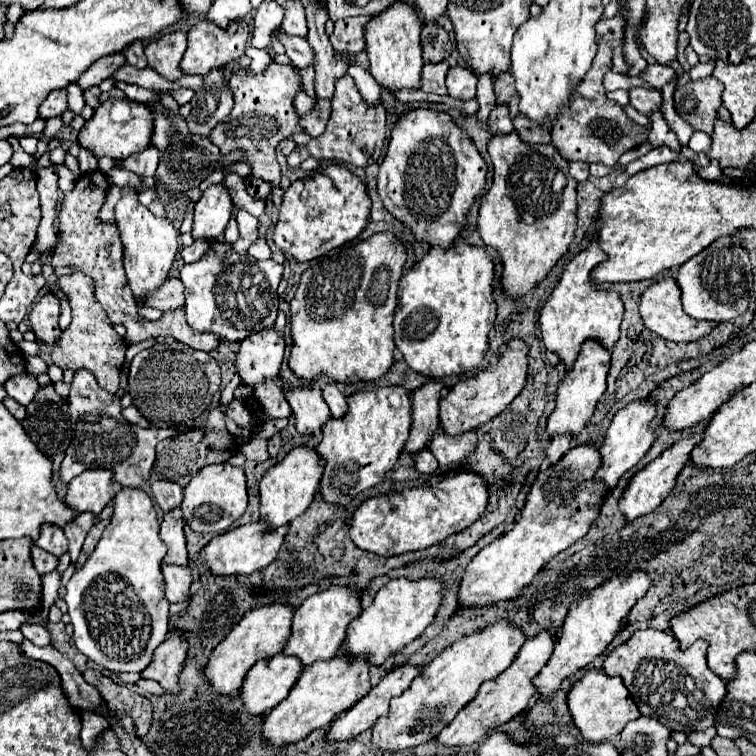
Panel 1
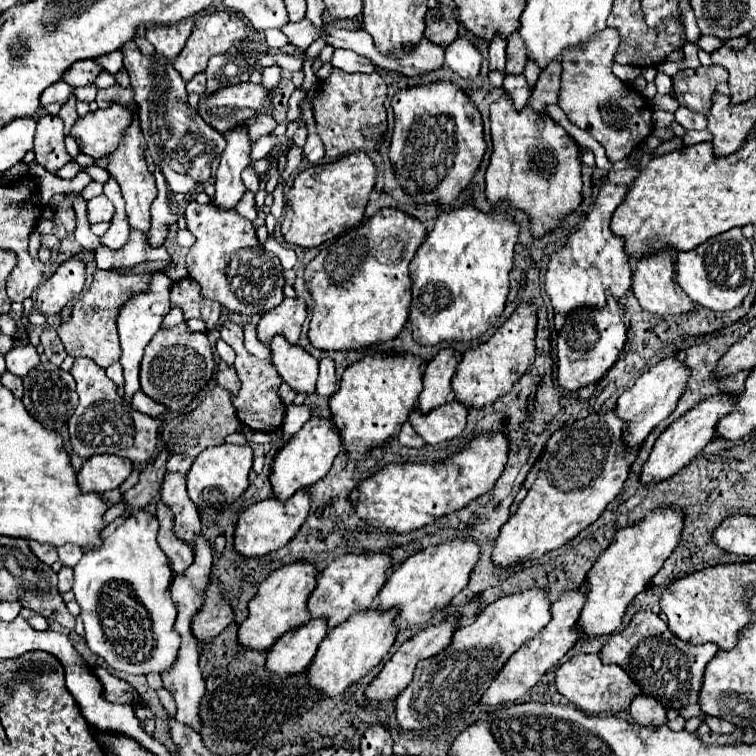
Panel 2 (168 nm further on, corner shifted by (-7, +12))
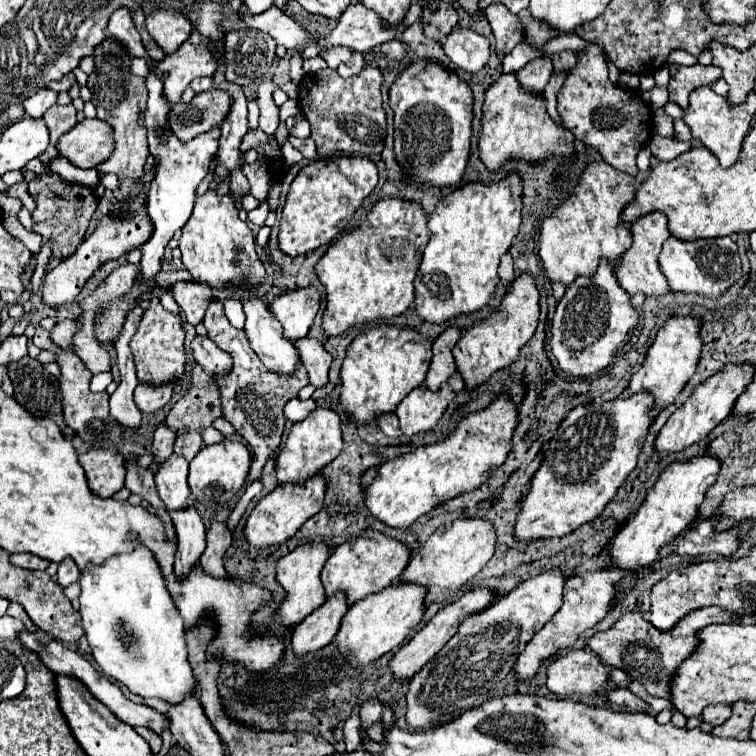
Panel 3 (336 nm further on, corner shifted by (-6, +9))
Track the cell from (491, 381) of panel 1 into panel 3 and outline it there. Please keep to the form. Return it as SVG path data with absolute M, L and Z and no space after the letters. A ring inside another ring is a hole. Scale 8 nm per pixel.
M522 273L514 279L512 287L506 291L500 301L500 309L490 313L480 323L474 323L470 329L462 333L454 347L458 373L464 377L466 387L476 387L490 379L490 375L498 369L512 365L520 353L520 349L532 339L540 315L540 293L536 287L536 279L530 273Z

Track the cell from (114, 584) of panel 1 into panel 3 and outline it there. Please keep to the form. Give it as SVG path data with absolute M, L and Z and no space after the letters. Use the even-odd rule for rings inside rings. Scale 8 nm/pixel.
M138 545L132 553L110 557L104 565L90 565L80 577L80 615L92 657L106 677L122 683L140 697L158 697L178 705L198 691L186 659L184 623L166 591L164 577L152 553Z

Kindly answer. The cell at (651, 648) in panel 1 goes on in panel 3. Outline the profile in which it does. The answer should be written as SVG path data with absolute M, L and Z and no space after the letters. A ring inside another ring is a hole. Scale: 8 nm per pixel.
M702 607L682 617L670 631L658 631L650 621L642 617L640 611L630 611L622 615L608 631L596 633L586 639L586 645L602 657L606 665L618 667L628 673L628 677L640 681L650 695L670 697L670 681L676 667L690 657L696 647L696 633L712 623L742 623L740 615L730 615L730 611L722 611L720 607Z

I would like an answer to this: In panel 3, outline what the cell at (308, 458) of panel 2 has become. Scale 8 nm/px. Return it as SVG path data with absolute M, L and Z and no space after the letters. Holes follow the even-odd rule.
M316 407L306 419L292 425L292 431L286 439L286 445L276 461L276 477L280 483L298 483L320 469L324 469L336 455L342 451L342 429L340 429L340 417L332 409Z

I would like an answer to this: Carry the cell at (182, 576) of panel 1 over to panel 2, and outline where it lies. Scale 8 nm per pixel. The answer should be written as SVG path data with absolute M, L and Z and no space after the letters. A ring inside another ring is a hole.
M159 500L157 504L157 518L161 522L159 528L159 536L157 542L161 546L161 550L167 554L171 568L175 574L183 574L183 570L187 570L191 566L193 560L193 548L189 544L185 544L183 540L179 540L173 534L173 516L169 512L169 508Z

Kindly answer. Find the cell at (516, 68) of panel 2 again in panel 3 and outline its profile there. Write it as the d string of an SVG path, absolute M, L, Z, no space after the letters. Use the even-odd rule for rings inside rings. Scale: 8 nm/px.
M522 9L518 13L522 25L524 25L524 41L532 43L532 45L544 45L546 41L550 41L552 37L558 35L558 31L550 31L550 27L542 27L542 23L534 23L534 19L530 19L528 9Z

